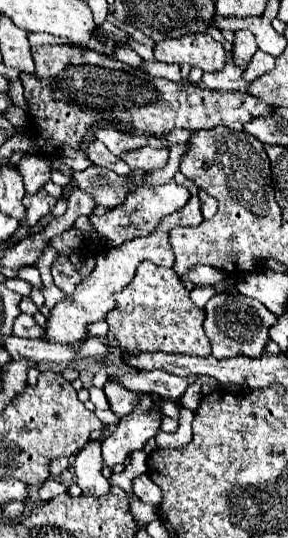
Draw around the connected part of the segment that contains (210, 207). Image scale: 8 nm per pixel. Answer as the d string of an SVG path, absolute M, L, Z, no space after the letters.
M199 191L201 195L201 213L203 213L203 217L205 219L211 219L215 213L217 213L217 199L213 199L213 197L209 197L205 191Z

